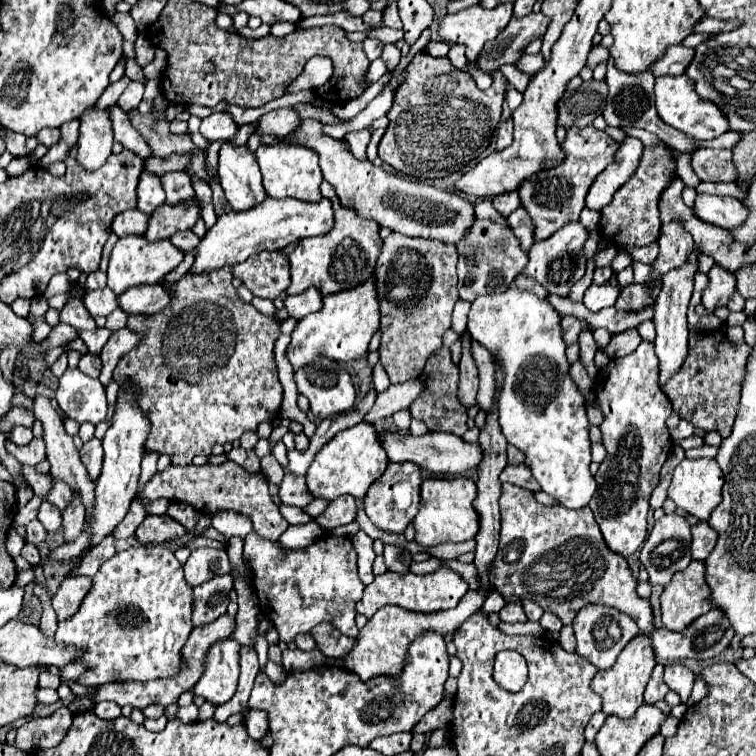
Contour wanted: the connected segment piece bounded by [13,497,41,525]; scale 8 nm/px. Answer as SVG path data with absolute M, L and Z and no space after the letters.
M33 497L25 507L21 507L21 509L17 511L13 525L27 525L29 521L37 519L37 509L39 509L39 505L41 505L41 499L39 499L39 497Z

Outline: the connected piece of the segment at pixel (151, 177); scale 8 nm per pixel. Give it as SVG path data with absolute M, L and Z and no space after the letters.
M141 173L139 185L137 185L137 209L143 213L153 213L165 201L165 191L161 189L161 181L155 173Z

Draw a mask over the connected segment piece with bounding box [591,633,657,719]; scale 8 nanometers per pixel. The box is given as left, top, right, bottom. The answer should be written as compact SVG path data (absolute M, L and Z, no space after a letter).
M639 633L637 637L633 637L633 641L629 641L629 645L621 651L621 655L617 657L617 663L607 669L607 671L597 671L591 683L591 689L595 693L599 693L603 697L603 713L607 715L617 715L623 719L629 719L635 715L635 711L643 705L643 693L645 693L645 685L649 681L649 675L653 673L655 667L655 655L651 649L651 641L647 635Z

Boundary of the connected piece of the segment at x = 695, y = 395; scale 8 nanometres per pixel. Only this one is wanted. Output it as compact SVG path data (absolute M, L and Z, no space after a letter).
M691 331L689 357L685 359L685 365L663 385L673 409L695 427L705 431L717 429L721 437L729 437L739 407L741 379L745 379L745 361L749 359L749 353L749 345L733 347L727 337L721 335L721 331Z

